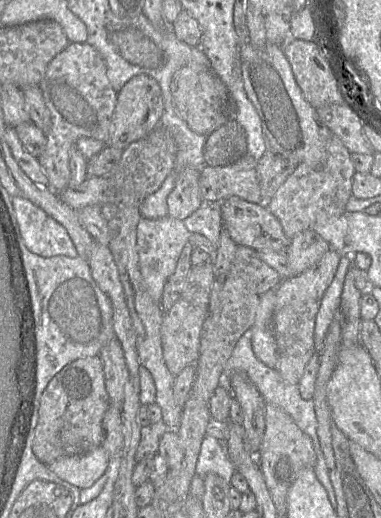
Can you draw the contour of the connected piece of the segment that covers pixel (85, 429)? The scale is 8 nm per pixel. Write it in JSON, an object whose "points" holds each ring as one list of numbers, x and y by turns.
{"points":[[99,356,77,359,66,365,49,382,42,393,39,407,39,419,34,431,33,452,44,464,50,465,57,459,89,452,102,445,102,421,110,406,105,386,103,363]]}

